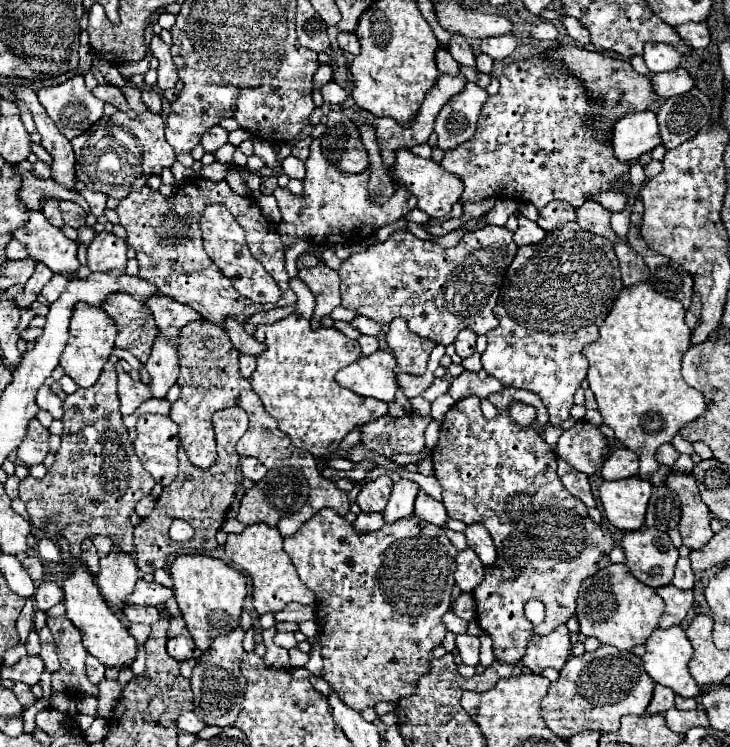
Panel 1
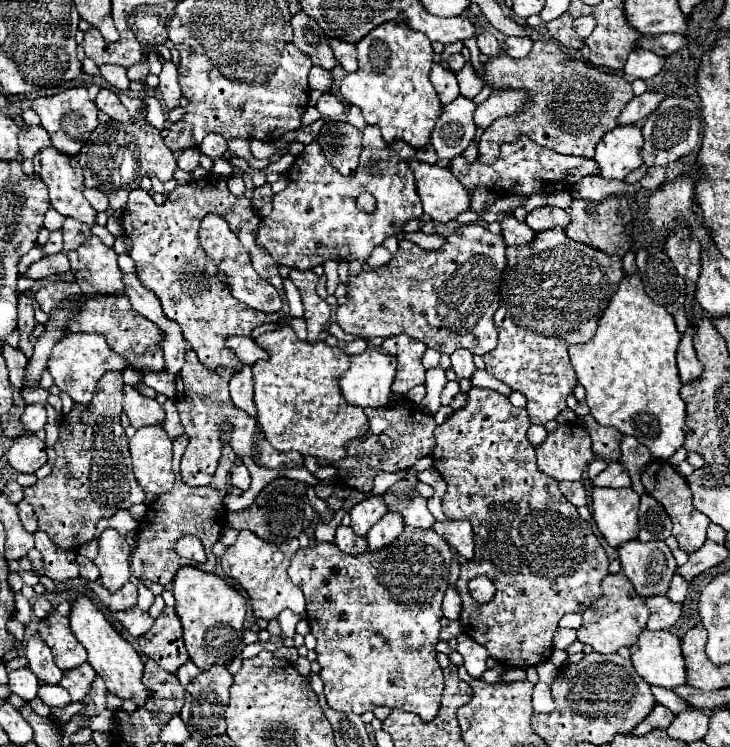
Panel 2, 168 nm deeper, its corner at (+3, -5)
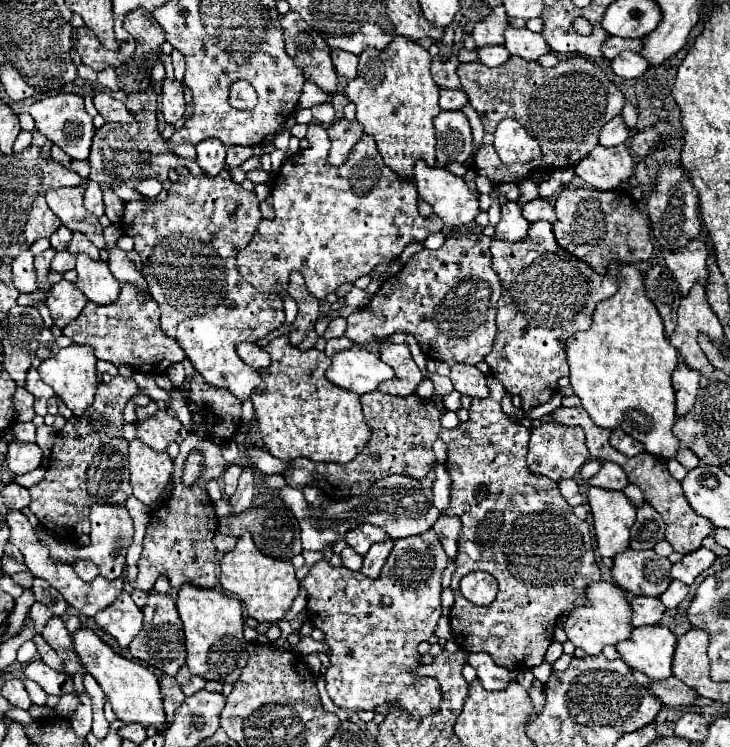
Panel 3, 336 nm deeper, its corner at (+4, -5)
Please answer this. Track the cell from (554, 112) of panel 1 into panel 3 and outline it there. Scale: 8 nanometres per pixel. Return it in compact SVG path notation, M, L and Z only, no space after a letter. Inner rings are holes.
M506 119L496 129L496 153L506 165L526 165L542 157L540 145L514 119Z

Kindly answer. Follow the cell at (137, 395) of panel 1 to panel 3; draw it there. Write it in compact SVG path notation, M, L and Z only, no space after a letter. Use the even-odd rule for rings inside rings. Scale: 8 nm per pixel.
M160 409L154 415L142 421L136 421L136 437L156 451L166 451L168 443L176 439L180 429L182 429L182 423Z

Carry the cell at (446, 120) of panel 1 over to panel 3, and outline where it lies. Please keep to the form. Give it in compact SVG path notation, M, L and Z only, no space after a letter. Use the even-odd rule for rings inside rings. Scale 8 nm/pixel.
M440 111L434 117L436 161L440 165L468 161L472 153L472 127L462 111Z

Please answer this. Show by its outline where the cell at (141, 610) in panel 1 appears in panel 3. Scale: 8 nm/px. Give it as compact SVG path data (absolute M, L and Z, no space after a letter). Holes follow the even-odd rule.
M124 591L124 595L96 615L96 623L108 631L120 647L128 647L142 629L142 617L142 609L132 601L130 593Z

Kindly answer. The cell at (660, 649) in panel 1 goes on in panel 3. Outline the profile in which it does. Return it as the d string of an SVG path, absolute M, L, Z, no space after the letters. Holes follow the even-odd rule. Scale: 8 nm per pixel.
M664 625L632 629L632 637L620 641L616 649L632 669L642 671L652 681L668 679L672 675L676 635Z

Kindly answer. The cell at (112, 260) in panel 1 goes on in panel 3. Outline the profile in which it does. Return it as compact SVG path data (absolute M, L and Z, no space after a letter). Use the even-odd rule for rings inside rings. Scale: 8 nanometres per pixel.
M80 253L76 255L76 287L94 303L108 305L118 299L120 295L120 283L114 279L114 275L108 269L108 261L94 261L88 259L88 255Z

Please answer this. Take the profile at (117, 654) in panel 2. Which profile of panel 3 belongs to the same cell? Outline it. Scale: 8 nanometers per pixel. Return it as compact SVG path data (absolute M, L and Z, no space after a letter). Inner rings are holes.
M80 627L78 631L74 631L72 639L74 639L74 649L80 657L80 663L100 683L102 691L110 699L110 705L112 705L116 717L122 719L124 723L140 723L144 727L154 725L154 727L158 727L158 731L162 731L164 709L162 709L162 697L160 697L160 689L158 689L158 677L152 671L144 669L140 663L118 655L108 643L104 643L88 627Z

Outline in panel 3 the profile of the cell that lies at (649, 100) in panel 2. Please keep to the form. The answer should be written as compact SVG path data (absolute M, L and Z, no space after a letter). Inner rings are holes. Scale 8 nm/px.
M618 115L616 119L610 119L604 127L602 127L602 133L600 133L600 145L604 147L612 147L612 145L620 145L624 143L626 139L630 137L630 129L628 125L624 123L624 117Z

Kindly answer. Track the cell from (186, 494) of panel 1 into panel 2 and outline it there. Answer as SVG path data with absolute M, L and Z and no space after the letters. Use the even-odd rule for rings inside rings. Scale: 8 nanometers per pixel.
M186 434L181 435L179 439L175 439L173 443L173 471L175 473L175 485L169 493L163 493L157 501L153 501L147 509L147 515L143 517L143 521L139 521L139 529L137 529L137 547L133 551L131 557L131 569L135 577L145 577L153 583L161 583L161 585L169 585L177 573L179 567L183 565L193 565L201 571L207 573L215 573L215 565L217 559L211 553L211 547L219 541L219 535L225 527L225 515L227 509L223 505L223 497L227 495L227 473L231 471L231 467L237 461L237 455L233 453L233 449L229 445L223 447L217 471L211 479L211 485L207 487L189 487L181 481L180 462L182 455L189 443L189 438ZM181 535L195 535L197 539L201 539L205 551L207 551L207 563L199 565L191 559L181 559L175 553L175 541L181 539Z

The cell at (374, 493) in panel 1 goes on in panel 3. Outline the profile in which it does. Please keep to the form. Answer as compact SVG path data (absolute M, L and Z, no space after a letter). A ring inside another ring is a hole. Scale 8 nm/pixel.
M364 523L364 525L348 531L348 535L346 535L346 543L360 555L366 555L370 545L384 541L384 539L388 539L386 531L380 527L372 527L370 523Z

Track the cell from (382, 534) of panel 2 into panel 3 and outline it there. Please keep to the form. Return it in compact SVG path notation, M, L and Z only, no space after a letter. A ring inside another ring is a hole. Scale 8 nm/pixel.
M388 537L384 543L374 543L374 545L370 547L368 555L364 555L364 565L362 565L362 569L360 569L366 577L376 579L376 577L380 575L380 569L382 569L382 565L384 565L386 557L388 557L390 551L392 551L392 543L394 543L394 541Z

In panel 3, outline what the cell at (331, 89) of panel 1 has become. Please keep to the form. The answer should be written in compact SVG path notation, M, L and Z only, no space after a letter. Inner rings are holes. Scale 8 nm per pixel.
M332 103L314 105L312 113L314 113L314 121L318 121L318 123L332 123L336 119L336 111L334 111Z

